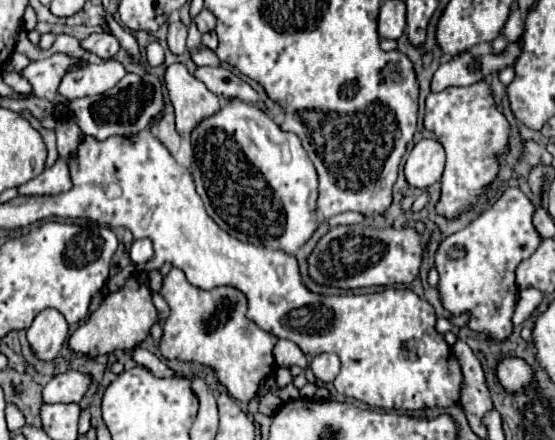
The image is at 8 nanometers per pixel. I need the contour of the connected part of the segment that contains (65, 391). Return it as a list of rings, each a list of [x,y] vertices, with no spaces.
[[[67,370],[65,374],[53,376],[43,388],[43,402],[79,402],[89,388],[89,376],[79,374],[75,370]]]

